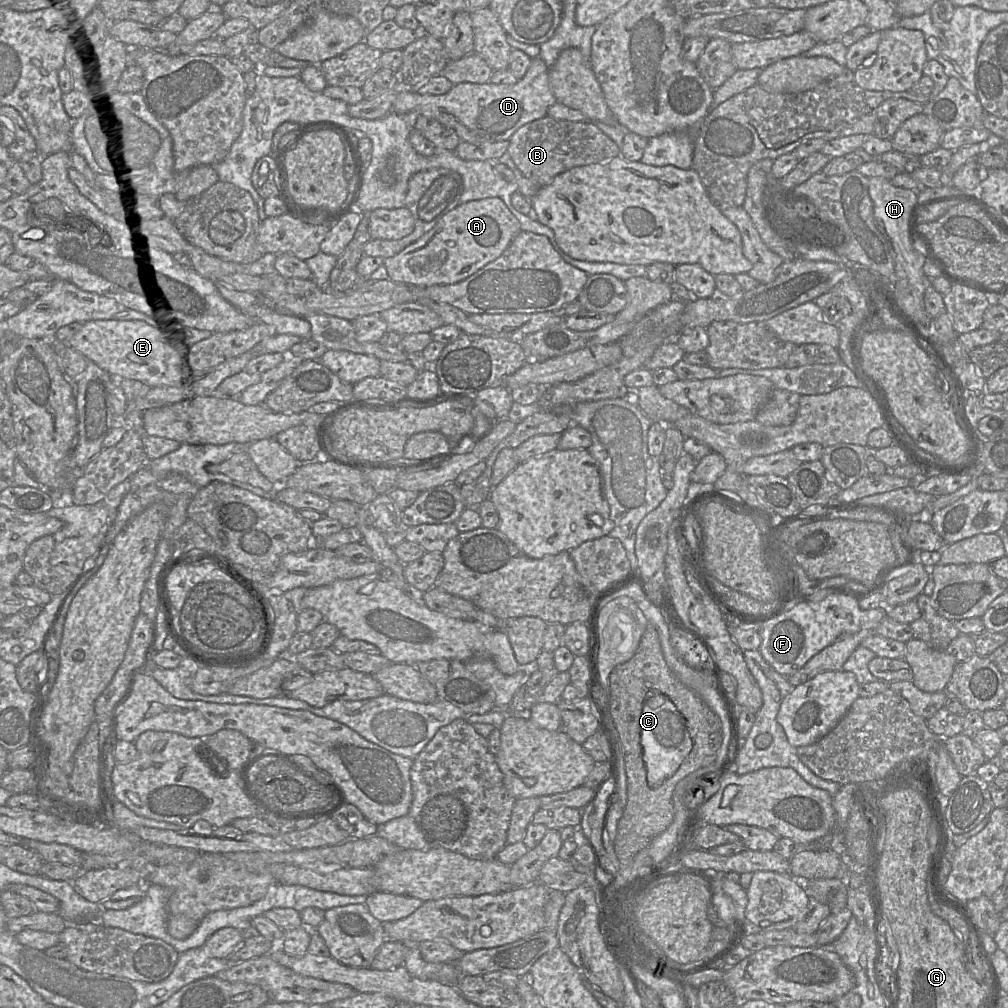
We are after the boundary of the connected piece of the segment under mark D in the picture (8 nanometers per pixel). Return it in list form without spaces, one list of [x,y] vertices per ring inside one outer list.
[[[539,56],[531,58],[530,66],[525,76],[514,84],[484,84],[463,82],[453,87],[442,95],[422,95],[415,90],[400,90],[392,106],[391,112],[404,115],[417,113],[436,119],[452,127],[461,141],[479,145],[489,142],[509,141],[511,136],[523,125],[547,115],[548,108],[557,101],[550,88],[548,67]]]

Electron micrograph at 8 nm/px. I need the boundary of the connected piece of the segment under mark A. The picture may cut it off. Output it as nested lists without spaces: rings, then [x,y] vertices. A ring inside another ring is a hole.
[[[499,197],[460,203],[444,214],[436,225],[418,240],[406,246],[398,254],[385,258],[383,266],[388,272],[389,279],[395,283],[419,287],[454,284],[498,258],[520,231],[519,221]]]

